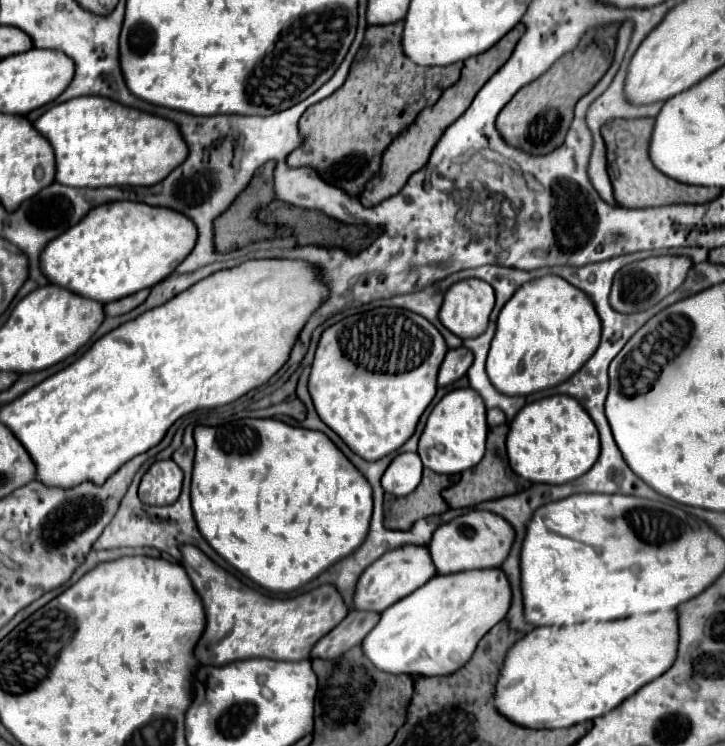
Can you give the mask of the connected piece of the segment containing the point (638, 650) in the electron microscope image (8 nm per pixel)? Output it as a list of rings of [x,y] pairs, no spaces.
[[[675,609],[657,611],[645,617],[627,617],[605,623],[581,623],[565,627],[537,627],[519,639],[505,655],[497,689],[495,709],[527,729],[561,729],[601,717],[621,705],[627,697],[663,675],[677,657],[677,613]]]

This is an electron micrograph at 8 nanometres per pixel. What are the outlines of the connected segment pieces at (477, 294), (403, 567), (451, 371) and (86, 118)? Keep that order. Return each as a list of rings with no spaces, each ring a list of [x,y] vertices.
[[[463,279],[445,293],[439,321],[461,339],[479,337],[487,329],[493,305],[495,293],[487,281]]]
[[[405,545],[403,549],[395,549],[379,557],[375,563],[371,563],[359,577],[355,595],[353,595],[353,609],[365,609],[365,611],[385,611],[389,605],[397,603],[399,599],[411,595],[415,589],[425,585],[435,575],[435,567],[429,557],[427,547],[415,547]]]
[[[459,347],[459,349],[447,351],[447,355],[445,355],[443,363],[441,363],[441,369],[439,369],[437,385],[445,387],[445,385],[461,379],[471,365],[473,365],[473,353],[469,349]]]
[[[97,95],[53,105],[33,125],[53,147],[55,181],[67,187],[149,187],[165,179],[187,157],[181,133],[171,121]]]

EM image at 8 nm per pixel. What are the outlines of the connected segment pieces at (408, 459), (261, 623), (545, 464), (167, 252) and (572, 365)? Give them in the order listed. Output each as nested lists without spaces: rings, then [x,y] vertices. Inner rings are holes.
[[[399,453],[387,467],[381,485],[395,497],[409,495],[421,481],[421,459],[417,453]]]
[[[181,545],[181,565],[187,571],[197,595],[205,607],[205,631],[195,645],[195,659],[201,665],[225,665],[239,659],[267,657],[281,661],[301,661],[309,657],[311,647],[345,619],[347,607],[333,585],[321,585],[291,601],[275,601],[257,593],[229,575],[195,545]],[[311,595],[327,595],[317,603]]]
[[[551,395],[525,405],[509,423],[507,457],[511,469],[527,481],[563,485],[579,479],[597,461],[599,431],[589,413],[569,395]]]
[[[115,201],[91,209],[77,225],[49,241],[39,255],[39,267],[51,285],[105,305],[161,283],[189,255],[195,239],[193,221],[177,211]]]
[[[545,275],[521,285],[505,303],[497,319],[497,333],[487,357],[487,375],[493,387],[503,395],[529,395],[547,387],[555,387],[577,373],[583,363],[595,353],[601,339],[601,319],[593,309],[591,299],[575,289],[559,275]]]

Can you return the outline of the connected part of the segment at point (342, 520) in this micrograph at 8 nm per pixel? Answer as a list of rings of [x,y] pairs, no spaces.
[[[239,419],[225,423],[221,427],[195,427],[195,467],[193,467],[193,481],[191,481],[191,505],[193,505],[193,515],[199,525],[201,535],[205,541],[235,569],[239,569],[245,577],[261,585],[263,589],[269,591],[279,591],[279,593],[289,593],[311,579],[319,577],[325,569],[331,565],[339,563],[343,557],[349,557],[359,545],[365,541],[367,531],[369,531],[369,521],[373,513],[373,499],[371,499],[371,485],[367,479],[351,465],[351,461],[333,445],[333,441],[321,433],[321,431],[311,431],[311,429],[301,429],[301,427],[291,427],[283,421],[277,419]]]

